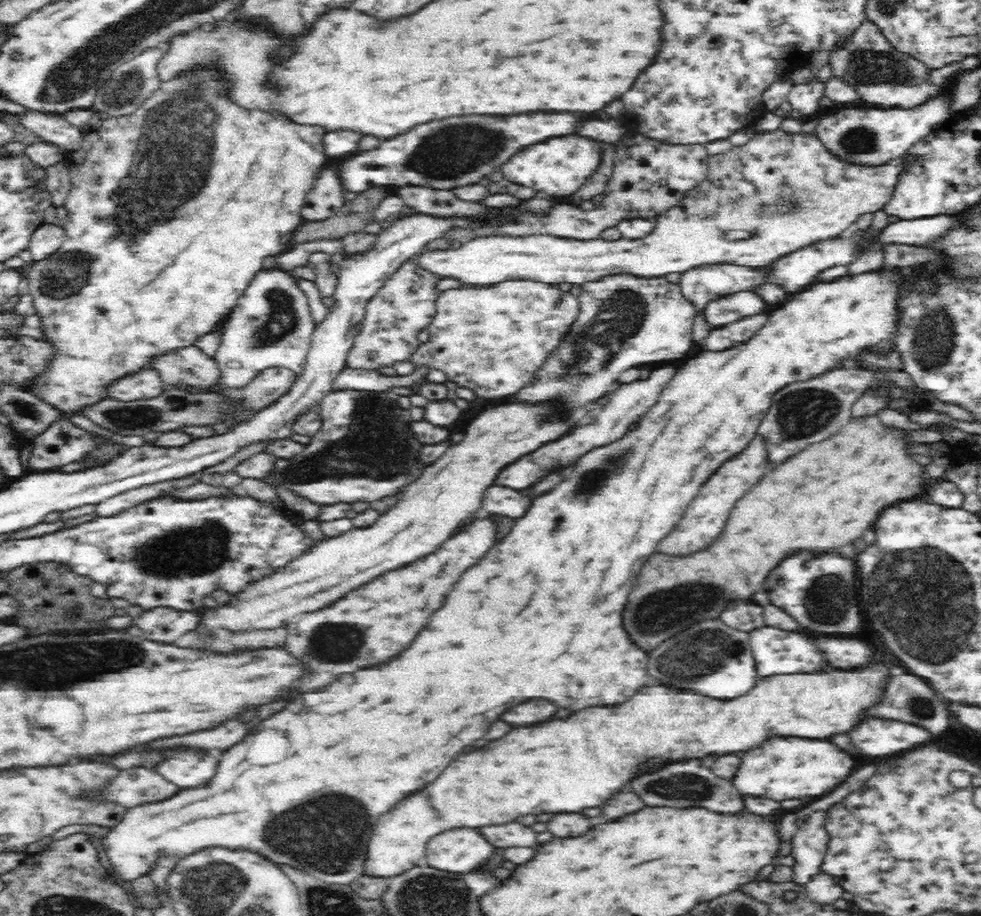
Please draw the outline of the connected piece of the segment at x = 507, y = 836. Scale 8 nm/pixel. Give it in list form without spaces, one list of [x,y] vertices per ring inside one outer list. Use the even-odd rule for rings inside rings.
[[[518,822],[500,824],[500,826],[484,826],[484,838],[498,848],[512,848],[512,846],[536,846],[536,832],[528,826]]]

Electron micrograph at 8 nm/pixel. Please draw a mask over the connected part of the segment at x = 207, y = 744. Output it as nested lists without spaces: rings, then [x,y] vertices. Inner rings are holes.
[[[228,720],[222,726],[214,730],[204,730],[204,732],[194,732],[186,736],[174,736],[174,738],[164,738],[156,742],[156,752],[162,752],[172,746],[200,746],[200,748],[218,748],[218,750],[228,750],[232,744],[236,744],[252,724],[244,724],[238,720]]]

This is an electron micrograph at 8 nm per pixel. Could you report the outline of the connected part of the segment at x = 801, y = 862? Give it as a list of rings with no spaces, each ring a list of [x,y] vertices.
[[[823,811],[813,812],[803,820],[802,825],[797,827],[798,832],[792,838],[792,854],[790,855],[796,861],[792,866],[792,881],[796,884],[804,886],[815,874],[821,872],[828,846],[828,832],[824,830],[824,820],[826,820],[826,814]]]

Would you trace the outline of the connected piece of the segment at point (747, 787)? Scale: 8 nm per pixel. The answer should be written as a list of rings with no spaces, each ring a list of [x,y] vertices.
[[[770,738],[768,742],[764,742],[764,746],[758,746],[746,754],[742,754],[742,764],[736,772],[736,776],[732,778],[734,786],[738,788],[740,794],[748,794],[748,796],[762,796],[762,798],[770,798],[770,800],[794,800],[794,798],[806,798],[806,796],[822,796],[828,794],[830,790],[834,790],[838,784],[842,784],[848,774],[854,770],[856,760],[842,752],[840,748],[836,748],[834,744],[826,742],[826,740],[808,740],[808,738]]]

